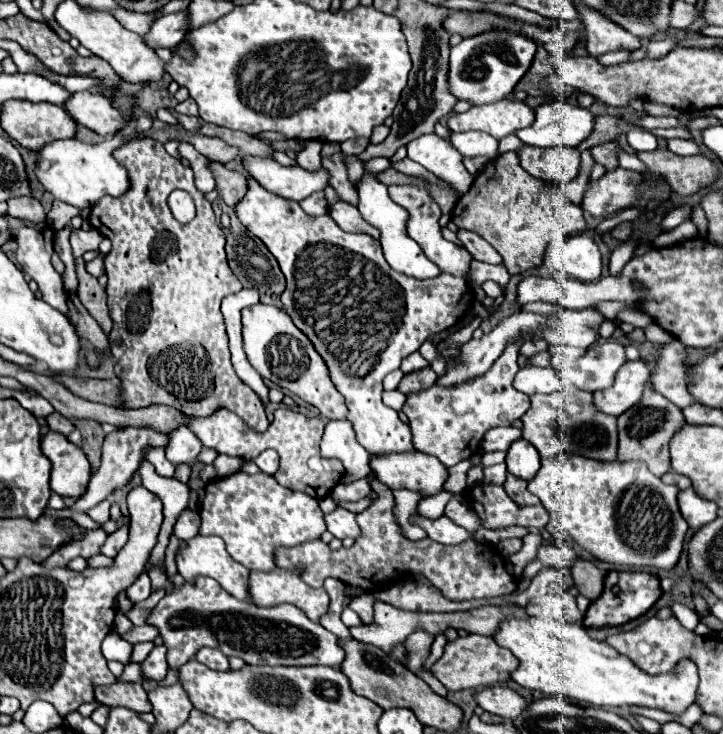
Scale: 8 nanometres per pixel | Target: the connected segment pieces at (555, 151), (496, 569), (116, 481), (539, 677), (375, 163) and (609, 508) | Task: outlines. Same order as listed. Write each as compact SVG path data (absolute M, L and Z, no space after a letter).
M524 146L518 154L522 168L546 182L568 184L580 168L580 152L572 148Z
M378 480L372 482L372 488L378 494L378 498L370 508L366 508L356 516L360 528L364 530L364 536L360 536L360 540L356 540L352 548L348 550L342 548L332 552L322 540L304 542L296 548L280 548L280 552L276 552L276 566L294 570L296 566L302 564L306 568L304 570L306 584L312 588L320 588L324 578L334 576L346 584L356 584L370 592L376 592L388 582L396 582L408 572L412 576L424 574L442 592L444 598L454 602L474 600L474 598L496 598L496 596L510 594L516 588L518 582L506 572L504 558L500 554L500 560L498 560L498 552L494 546L476 544L474 540L466 540L454 546L446 546L430 538L422 538L416 542L408 540L402 534L400 524L396 522L394 496L390 488L384 488L384 484L380 484Z
M126 426L126 428L116 428L114 432L106 434L104 438L104 446L102 446L102 464L96 470L96 474L92 476L92 484L88 486L88 492L84 496L80 496L70 510L72 512L86 512L92 506L100 504L102 500L106 500L114 490L124 488L130 480L130 476L136 472L140 460L144 458L144 448L148 448L148 444L152 446L164 446L164 434L150 428L150 426Z
M546 618L506 620L494 638L520 660L520 666L512 672L512 680L546 696L562 696L598 708L660 708L672 716L682 716L696 700L698 672L692 662L682 660L674 674L650 676L610 644L590 638L586 628L578 624Z
M372 158L372 160L368 160L368 162L364 164L364 168L366 168L368 172L378 174L378 172L390 168L390 160L388 160L388 158Z
M558 454L554 458L542 458L542 468L538 476L528 482L528 490L540 498L550 516L558 518L560 530L570 534L576 544L598 560L628 566L658 566L666 570L672 570L678 562L688 532L688 524L676 504L678 488L666 486L644 462L600 462L578 454Z

